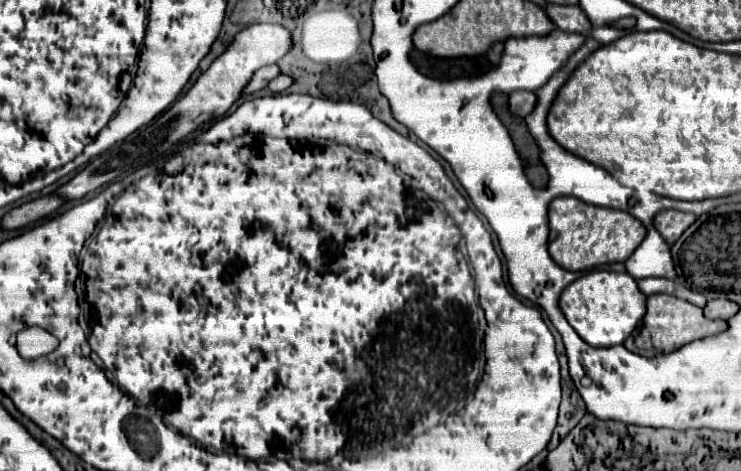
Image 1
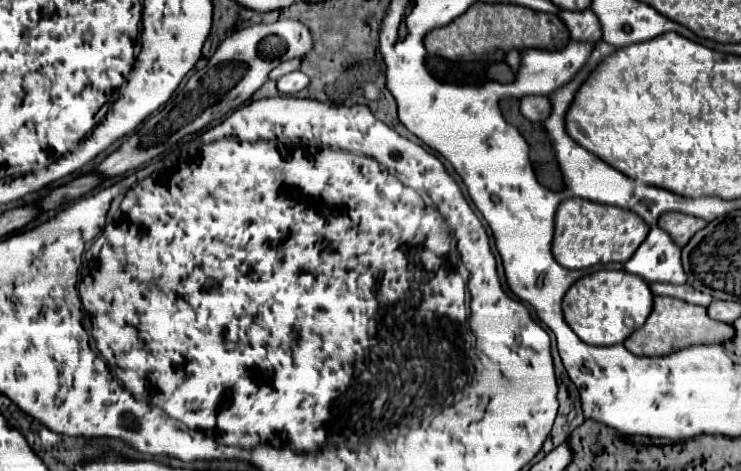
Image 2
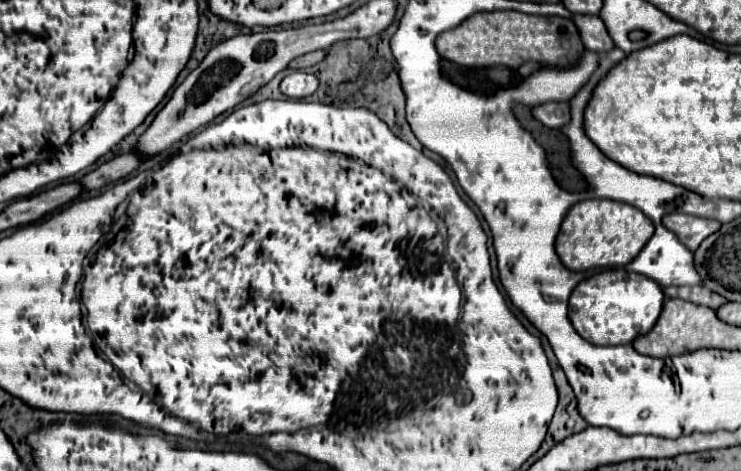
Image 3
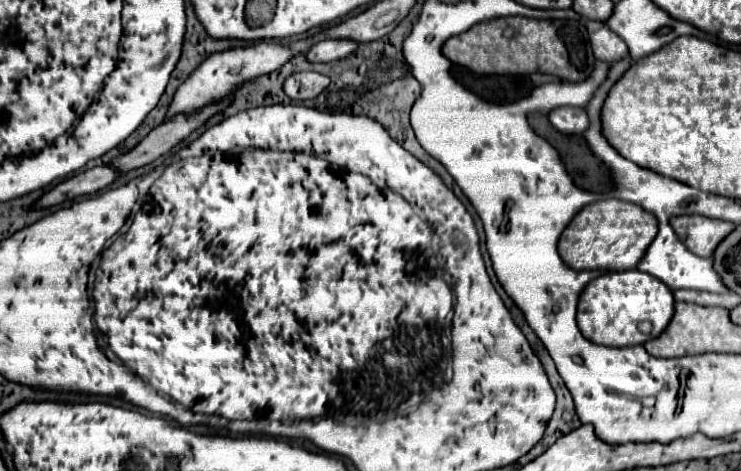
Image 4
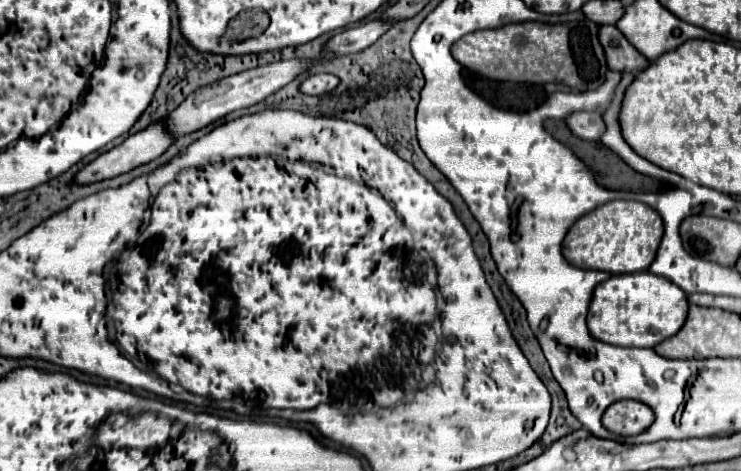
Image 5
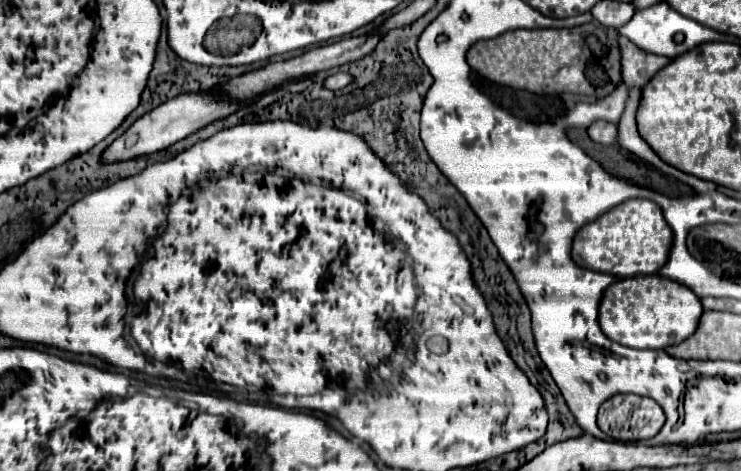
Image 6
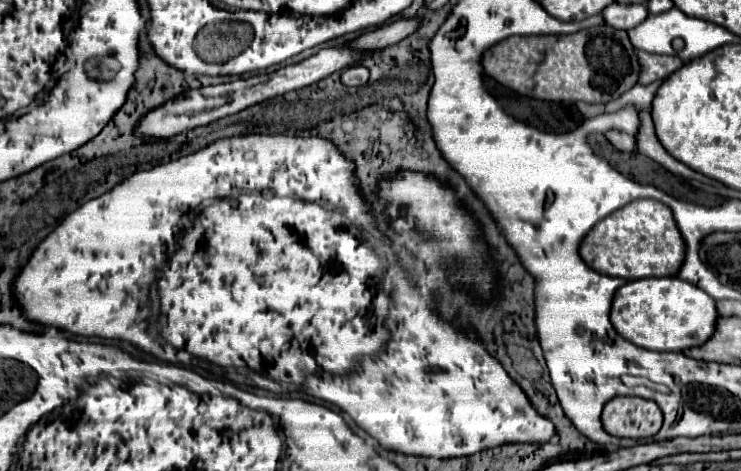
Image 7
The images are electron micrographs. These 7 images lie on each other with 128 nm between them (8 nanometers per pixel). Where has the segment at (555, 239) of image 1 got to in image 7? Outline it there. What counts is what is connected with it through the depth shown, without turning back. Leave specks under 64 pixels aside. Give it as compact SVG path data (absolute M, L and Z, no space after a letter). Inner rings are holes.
M636 200L598 222L584 236L580 256L592 270L624 280L676 276L686 258L686 242L666 204L658 200Z

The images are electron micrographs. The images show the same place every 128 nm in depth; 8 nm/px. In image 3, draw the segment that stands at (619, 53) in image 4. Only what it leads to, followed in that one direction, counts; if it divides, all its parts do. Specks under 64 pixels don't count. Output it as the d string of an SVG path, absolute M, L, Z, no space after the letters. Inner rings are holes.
M576 14L574 22L580 30L582 42L586 46L586 50L592 52L610 52L614 48L612 38L608 36L608 30L602 22L600 16L592 16L592 14Z

